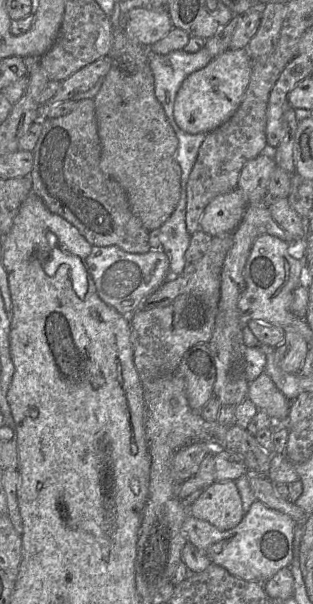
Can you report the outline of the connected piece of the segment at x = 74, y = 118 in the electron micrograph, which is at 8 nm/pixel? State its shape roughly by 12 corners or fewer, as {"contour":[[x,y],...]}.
{"contour":[[93,99],[42,120],[32,192],[92,246],[151,250],[100,169]]}

